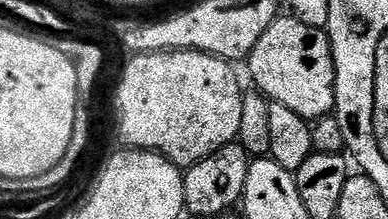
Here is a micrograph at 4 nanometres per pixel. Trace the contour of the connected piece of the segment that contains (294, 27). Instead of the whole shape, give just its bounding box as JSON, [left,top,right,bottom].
[247,16,335,120]

